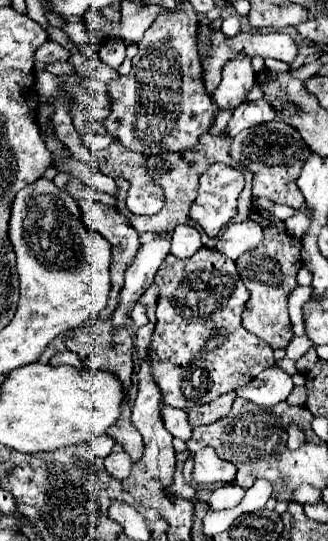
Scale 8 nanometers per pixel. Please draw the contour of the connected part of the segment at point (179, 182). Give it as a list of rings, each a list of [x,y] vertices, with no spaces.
[[[203,135],[199,139],[199,145],[195,149],[189,149],[189,151],[183,151],[183,153],[159,153],[159,155],[151,155],[147,157],[147,167],[149,167],[149,175],[155,179],[157,185],[163,187],[165,191],[165,207],[157,213],[157,215],[151,215],[151,217],[129,217],[133,221],[133,227],[135,229],[151,229],[151,231],[157,231],[157,233],[173,233],[173,229],[177,225],[188,224],[193,225],[201,233],[201,241],[204,246],[213,247],[217,240],[210,238],[203,231],[201,226],[193,222],[189,217],[189,210],[191,203],[195,201],[197,197],[197,179],[201,177],[201,173],[215,161],[223,161],[223,163],[235,163],[231,157],[229,157],[229,147],[231,147],[231,137],[229,135]]]

